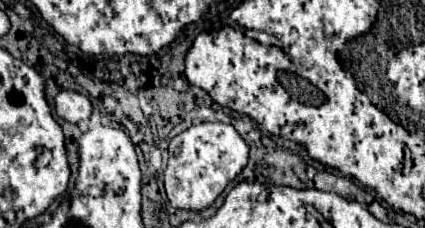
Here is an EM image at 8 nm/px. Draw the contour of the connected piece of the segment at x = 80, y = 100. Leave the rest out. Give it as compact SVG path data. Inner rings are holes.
M59 89L57 97L55 97L55 113L69 121L69 123L81 123L87 121L91 117L91 101L87 95L77 93L77 91L69 91L69 89Z

